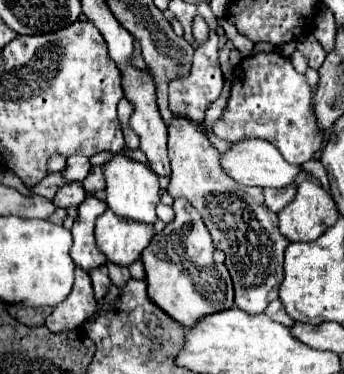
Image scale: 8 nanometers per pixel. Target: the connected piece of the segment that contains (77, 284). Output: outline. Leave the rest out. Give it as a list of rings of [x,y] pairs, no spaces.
[[[76,268],[76,280],[74,280],[72,292],[64,302],[54,306],[52,314],[46,318],[46,326],[52,332],[78,328],[88,316],[94,314],[96,308],[98,308],[98,302],[94,300],[94,294],[92,294],[90,276],[84,274],[84,270]]]

